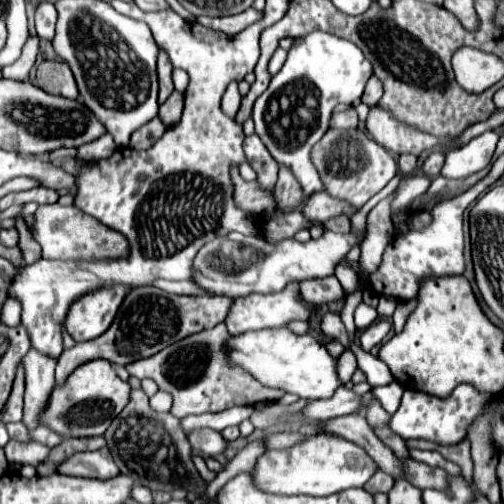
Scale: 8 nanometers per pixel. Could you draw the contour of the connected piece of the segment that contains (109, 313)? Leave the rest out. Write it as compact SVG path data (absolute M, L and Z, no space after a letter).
M100 288L100 292L94 292L92 296L84 296L84 300L78 300L76 304L72 304L72 312L68 312L68 320L66 320L68 334L76 342L88 342L88 340L98 338L112 324L126 292L128 288Z

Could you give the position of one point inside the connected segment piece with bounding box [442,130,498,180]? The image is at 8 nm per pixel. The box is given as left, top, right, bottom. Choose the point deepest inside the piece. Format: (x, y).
(477, 154)

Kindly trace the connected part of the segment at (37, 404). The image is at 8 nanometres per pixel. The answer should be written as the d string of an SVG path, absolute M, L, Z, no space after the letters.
M28 352L24 356L24 366L26 366L26 394L24 394L24 426L28 430L36 430L42 424L42 416L48 408L50 402L50 394L54 390L54 366L56 360L48 360L48 356L38 356L38 352Z

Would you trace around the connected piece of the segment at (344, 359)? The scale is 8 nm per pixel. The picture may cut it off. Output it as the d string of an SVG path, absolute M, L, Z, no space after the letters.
M346 350L346 354L340 356L340 370L344 376L352 376L356 372L356 356Z

